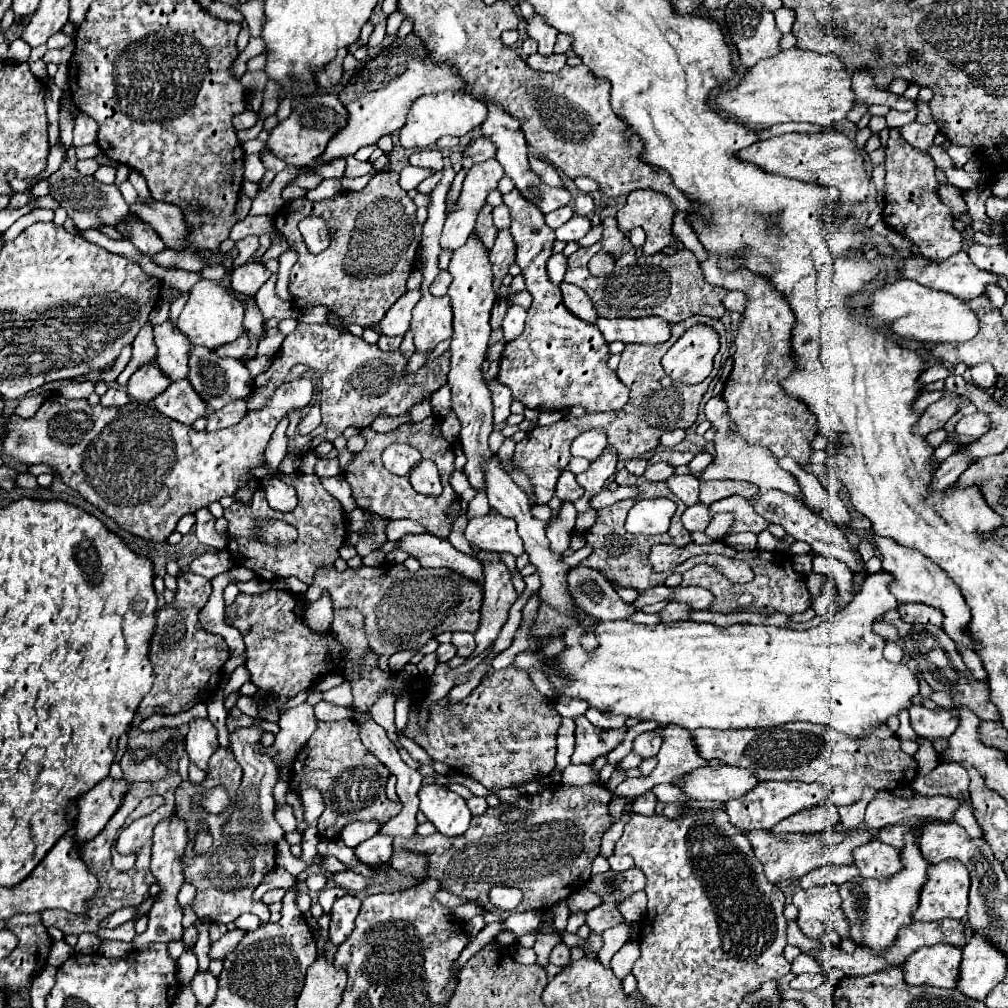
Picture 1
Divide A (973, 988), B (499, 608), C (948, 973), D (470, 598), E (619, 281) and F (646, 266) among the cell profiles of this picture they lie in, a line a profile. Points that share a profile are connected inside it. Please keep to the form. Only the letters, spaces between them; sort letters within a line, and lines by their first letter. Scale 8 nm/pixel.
A
B
C
D
E F

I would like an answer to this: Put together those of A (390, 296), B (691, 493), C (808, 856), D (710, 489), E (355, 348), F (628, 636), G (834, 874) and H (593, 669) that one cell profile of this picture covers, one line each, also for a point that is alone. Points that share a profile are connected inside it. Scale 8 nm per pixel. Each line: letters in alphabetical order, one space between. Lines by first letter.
A
B
C
D
E
F H
G

